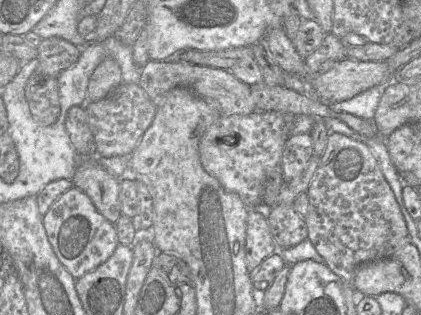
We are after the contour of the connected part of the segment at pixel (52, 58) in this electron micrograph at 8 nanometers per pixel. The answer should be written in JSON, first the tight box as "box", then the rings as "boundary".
{"box":[25,37,82,126],"boundary":[[[59,37],[42,40],[37,49],[38,65],[25,85],[25,98],[33,118],[41,125],[49,126],[58,120],[61,112],[58,92],[59,74],[78,61],[82,49]]]}

